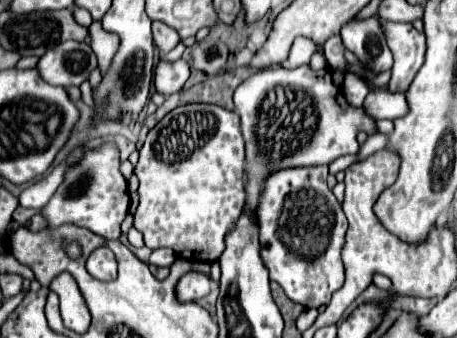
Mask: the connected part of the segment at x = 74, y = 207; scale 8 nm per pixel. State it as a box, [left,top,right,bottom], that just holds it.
[41,142,129,240]

